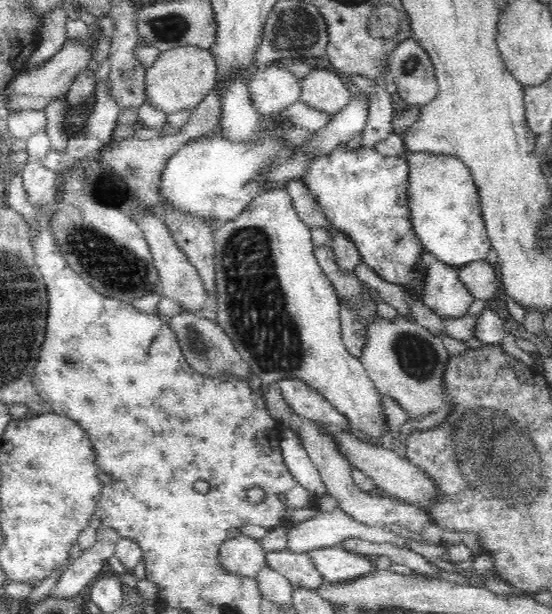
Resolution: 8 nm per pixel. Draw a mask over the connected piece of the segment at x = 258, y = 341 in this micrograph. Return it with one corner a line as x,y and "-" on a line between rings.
286,190
264,193
252,199
236,219
215,229
213,267
218,309
214,322
261,381
273,385
284,378
304,380
345,417
351,435
369,445
381,447
386,437
394,437
392,425
384,413
382,395
376,390
363,363
347,350
342,341
338,294
316,262
310,229
302,223
289,195

